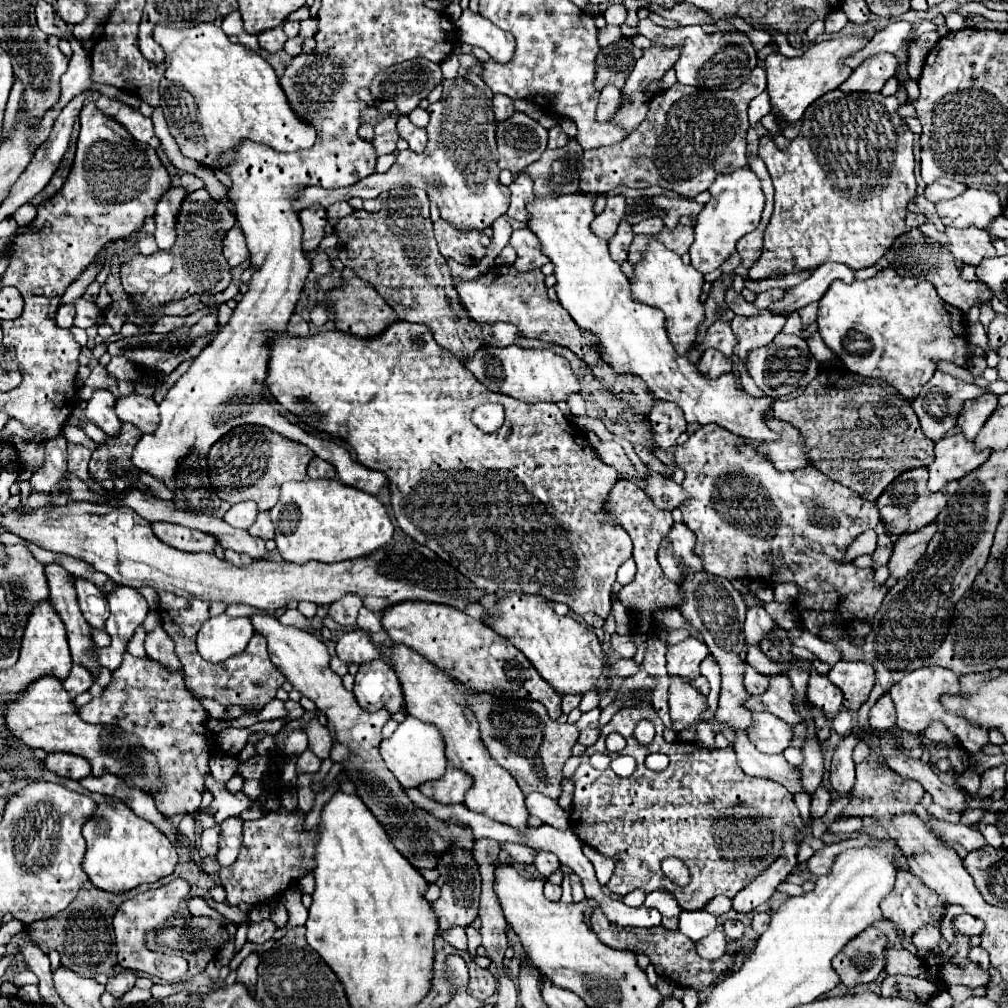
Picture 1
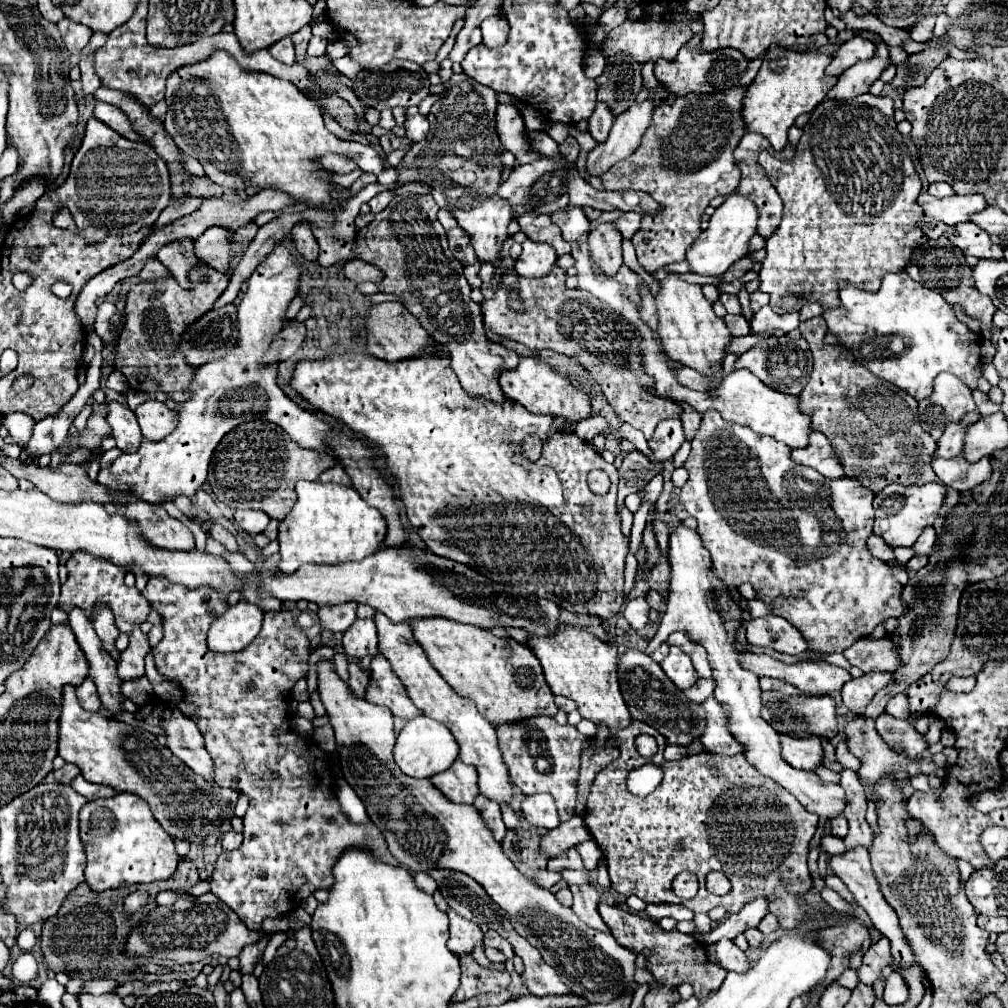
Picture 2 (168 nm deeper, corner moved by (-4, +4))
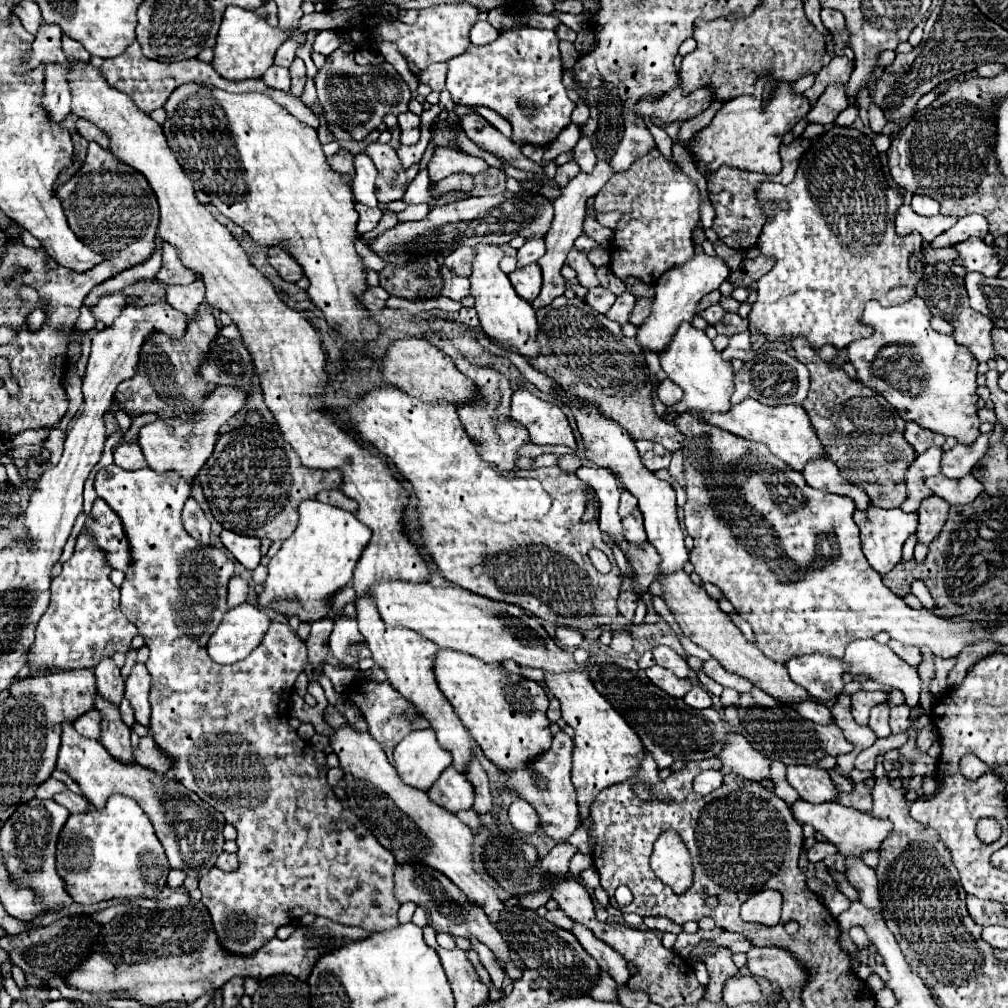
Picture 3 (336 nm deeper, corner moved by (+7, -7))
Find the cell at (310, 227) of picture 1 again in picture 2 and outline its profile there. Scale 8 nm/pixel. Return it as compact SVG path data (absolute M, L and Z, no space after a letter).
M297 223L291 229L291 241L295 243L295 249L307 261L317 261L317 257L319 257L319 245L317 245L317 239L315 239L309 223Z

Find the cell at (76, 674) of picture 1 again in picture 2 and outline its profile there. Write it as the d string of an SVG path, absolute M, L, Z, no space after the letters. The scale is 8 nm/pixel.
M87 677L79 687L77 687L77 697L79 697L79 703L85 711L91 711L91 713L97 713L101 709L101 701L97 697L97 687L93 685L91 677Z

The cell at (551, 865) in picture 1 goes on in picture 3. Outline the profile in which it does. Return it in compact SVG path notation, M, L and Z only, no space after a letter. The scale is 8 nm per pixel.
M574 922L574 928L572 928L572 934L578 938L578 942L584 946L584 950L598 960L600 968L604 972L608 972L618 984L626 984L628 978L630 978L630 972L626 968L626 960L620 958L608 944L604 944L602 940L598 940L594 936L592 930L588 930L584 924L580 922Z

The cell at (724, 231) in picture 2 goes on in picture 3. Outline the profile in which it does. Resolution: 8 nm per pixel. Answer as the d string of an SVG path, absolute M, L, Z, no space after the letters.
M704 252L690 256L682 266L676 266L668 270L658 282L656 282L656 296L654 296L654 312L650 314L650 320L646 320L636 336L636 342L652 352L660 352L666 346L666 340L674 334L674 328L682 324L682 320L692 322L694 318L694 306L696 302L706 296L712 290L718 290L718 286L728 278L730 268L726 262L718 256L708 256Z

